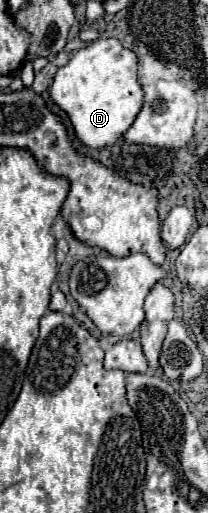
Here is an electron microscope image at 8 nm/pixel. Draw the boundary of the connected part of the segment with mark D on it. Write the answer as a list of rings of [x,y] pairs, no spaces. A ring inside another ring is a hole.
[[[98,38],[78,50],[66,66],[62,66],[50,86],[50,100],[68,114],[76,138],[86,148],[112,146],[132,126],[138,116],[144,92],[138,84],[138,58],[116,38]]]

